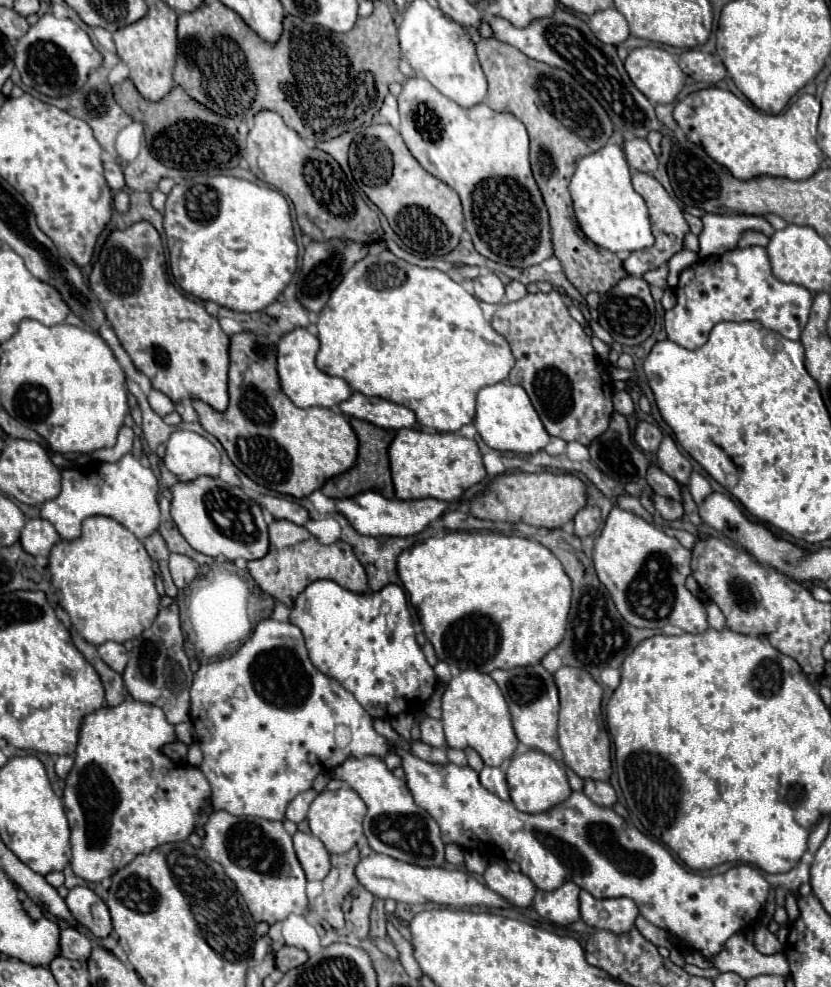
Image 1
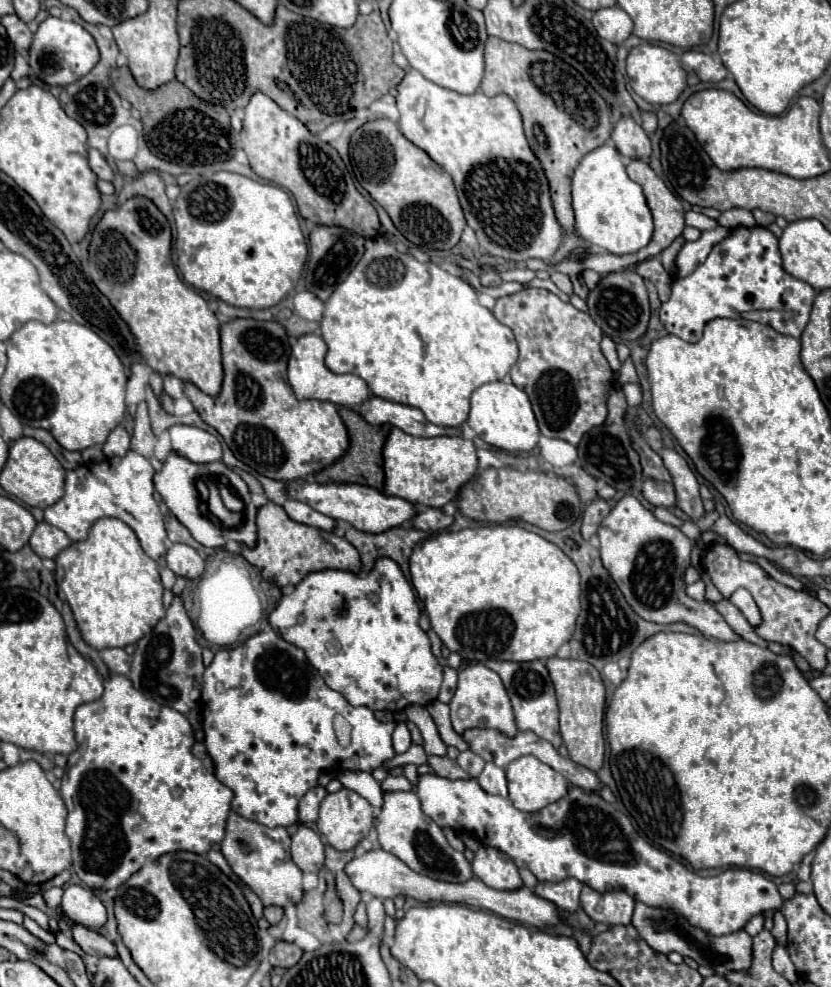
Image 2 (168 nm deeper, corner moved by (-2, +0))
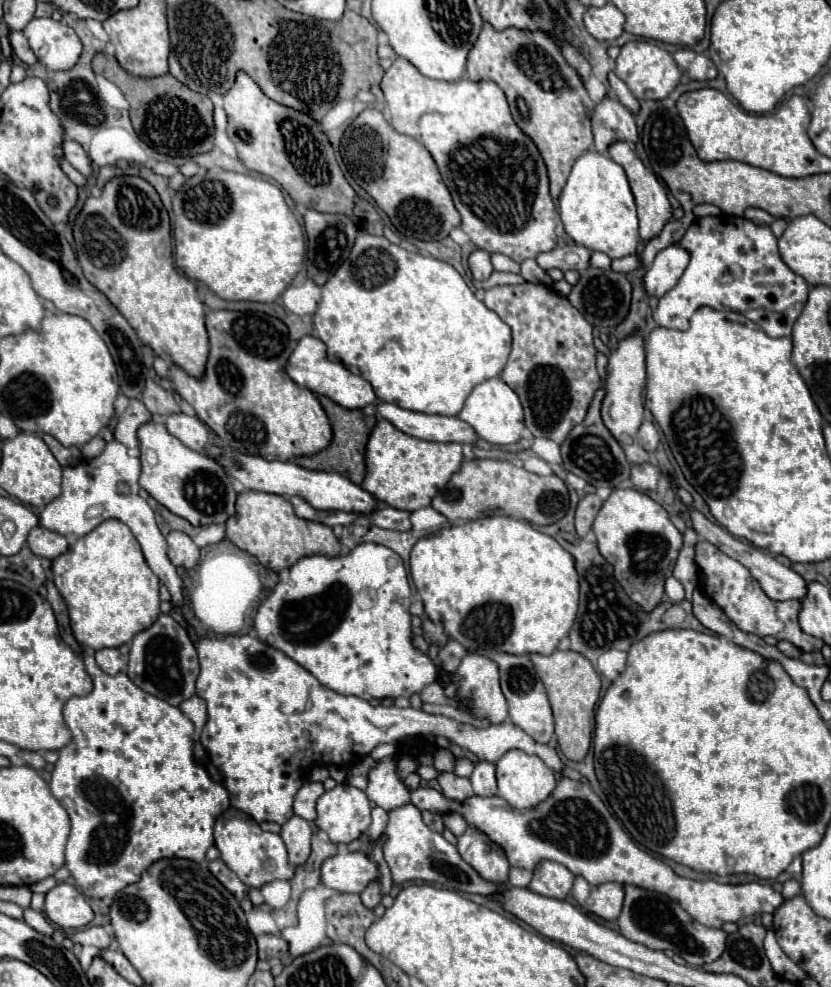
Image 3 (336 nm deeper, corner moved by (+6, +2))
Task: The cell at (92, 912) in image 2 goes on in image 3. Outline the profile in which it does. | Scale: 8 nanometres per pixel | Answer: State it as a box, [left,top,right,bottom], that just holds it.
[43,883,93,929]

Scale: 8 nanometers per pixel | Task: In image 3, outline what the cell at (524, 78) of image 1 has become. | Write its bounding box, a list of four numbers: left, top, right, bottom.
[467,23,595,201]

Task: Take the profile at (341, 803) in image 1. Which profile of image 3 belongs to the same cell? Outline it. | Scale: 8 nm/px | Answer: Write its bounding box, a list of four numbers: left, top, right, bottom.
[317,785,371,843]

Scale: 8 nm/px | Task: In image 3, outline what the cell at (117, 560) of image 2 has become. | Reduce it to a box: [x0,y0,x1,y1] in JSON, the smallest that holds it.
[51,519,159,651]

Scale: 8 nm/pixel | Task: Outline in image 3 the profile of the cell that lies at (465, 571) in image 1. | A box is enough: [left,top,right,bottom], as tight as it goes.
[409,515,579,655]

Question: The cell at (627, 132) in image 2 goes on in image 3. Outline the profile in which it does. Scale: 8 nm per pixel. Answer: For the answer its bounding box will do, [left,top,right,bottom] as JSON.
[591,95,639,153]

